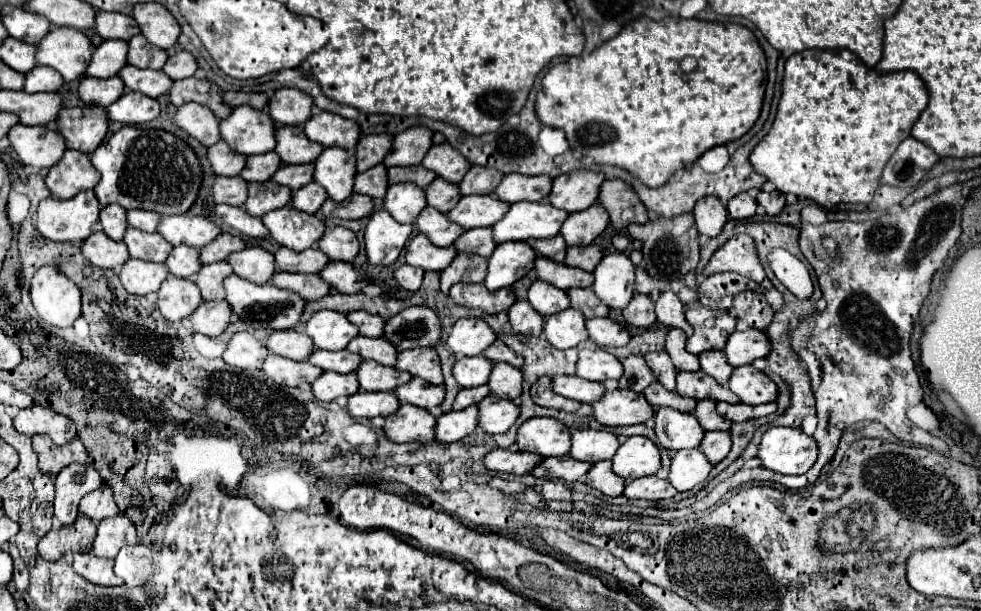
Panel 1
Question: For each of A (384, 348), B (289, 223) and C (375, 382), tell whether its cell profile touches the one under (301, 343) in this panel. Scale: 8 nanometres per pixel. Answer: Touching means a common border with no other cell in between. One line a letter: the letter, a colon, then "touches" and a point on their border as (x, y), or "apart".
A: apart
B: apart
C: apart

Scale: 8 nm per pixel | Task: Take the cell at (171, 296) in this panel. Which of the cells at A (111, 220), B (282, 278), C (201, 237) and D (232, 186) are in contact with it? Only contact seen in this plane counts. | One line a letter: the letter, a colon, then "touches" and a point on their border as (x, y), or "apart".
A: apart
B: apart
C: apart
D: apart

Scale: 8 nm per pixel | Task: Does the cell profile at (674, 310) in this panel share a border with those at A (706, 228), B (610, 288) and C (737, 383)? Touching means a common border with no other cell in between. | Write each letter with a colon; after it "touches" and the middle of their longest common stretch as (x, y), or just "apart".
A: apart
B: apart
C: apart

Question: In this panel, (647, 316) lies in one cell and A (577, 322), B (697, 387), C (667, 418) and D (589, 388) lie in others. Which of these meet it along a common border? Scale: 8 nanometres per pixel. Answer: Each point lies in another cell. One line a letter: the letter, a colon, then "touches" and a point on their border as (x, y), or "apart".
A: apart
B: apart
C: apart
D: apart

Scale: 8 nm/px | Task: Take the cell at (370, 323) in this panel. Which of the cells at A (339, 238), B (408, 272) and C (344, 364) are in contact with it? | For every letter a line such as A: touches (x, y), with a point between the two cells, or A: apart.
A: apart
B: apart
C: apart

